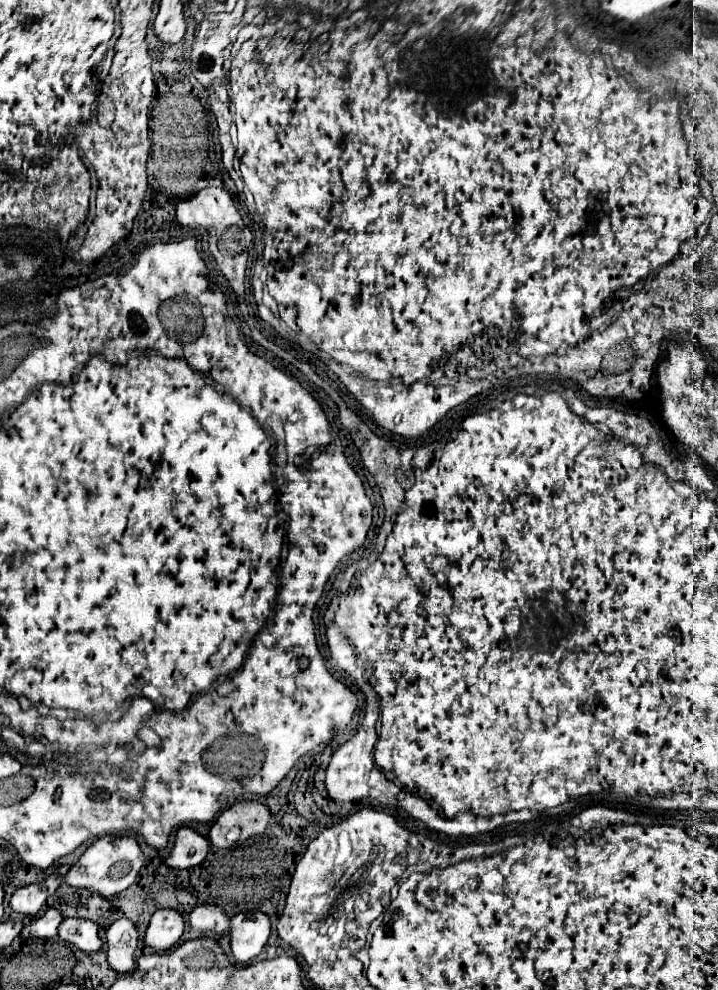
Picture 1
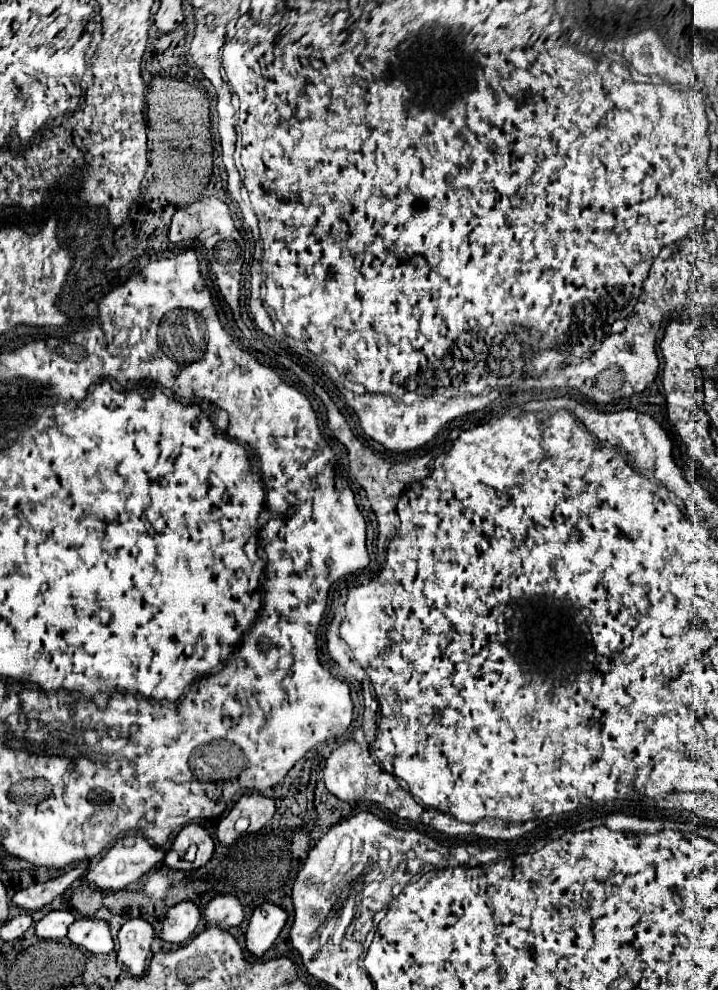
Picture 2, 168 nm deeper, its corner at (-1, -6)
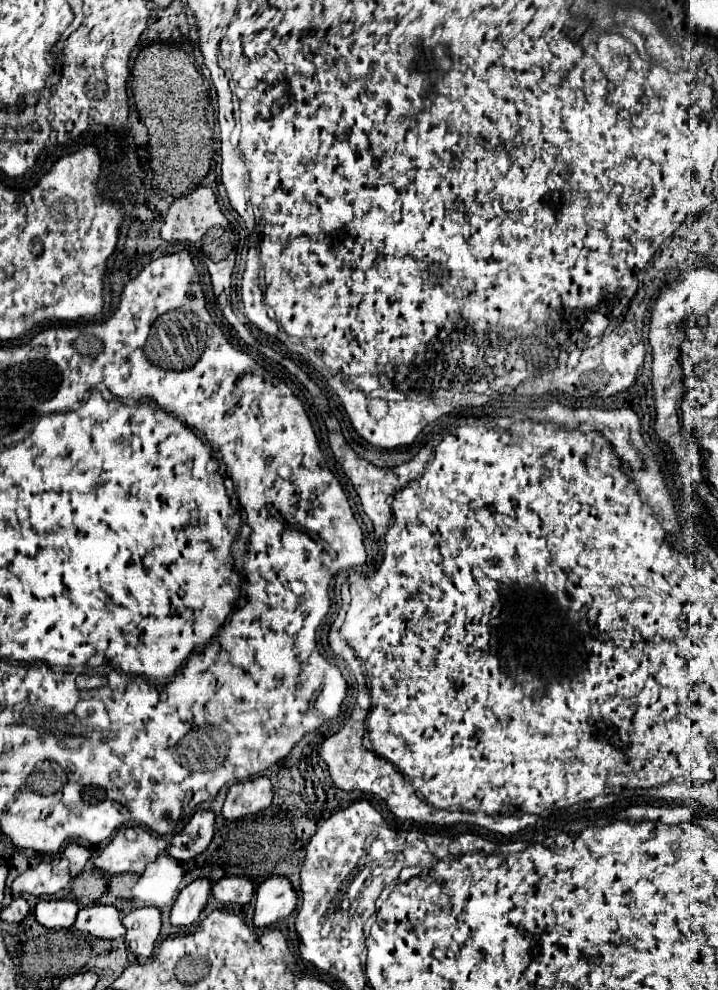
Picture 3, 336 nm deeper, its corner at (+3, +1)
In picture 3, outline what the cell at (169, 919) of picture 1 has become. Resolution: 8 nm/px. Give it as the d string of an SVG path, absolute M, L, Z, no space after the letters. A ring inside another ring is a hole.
M195 880L189 886L185 886L171 908L171 916L169 916L171 924L191 926L199 918L199 912L205 908L209 892L211 892L209 880Z

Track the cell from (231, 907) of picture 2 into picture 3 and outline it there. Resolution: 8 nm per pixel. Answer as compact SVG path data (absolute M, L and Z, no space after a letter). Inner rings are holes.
M227 876L227 878L221 878L211 888L211 894L217 902L221 902L225 906L245 906L245 904L249 904L253 890L255 890L255 886L249 878Z

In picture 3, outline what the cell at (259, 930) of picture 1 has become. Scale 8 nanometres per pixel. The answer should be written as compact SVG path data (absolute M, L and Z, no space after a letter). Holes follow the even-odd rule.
M269 876L257 888L257 902L253 912L255 928L269 928L285 920L297 906L297 894L285 876Z

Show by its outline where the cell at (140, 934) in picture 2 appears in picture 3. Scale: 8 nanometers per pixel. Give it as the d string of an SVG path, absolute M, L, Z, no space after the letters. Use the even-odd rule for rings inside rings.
M137 908L123 918L127 930L125 944L141 960L153 954L161 928L161 912L157 908Z

